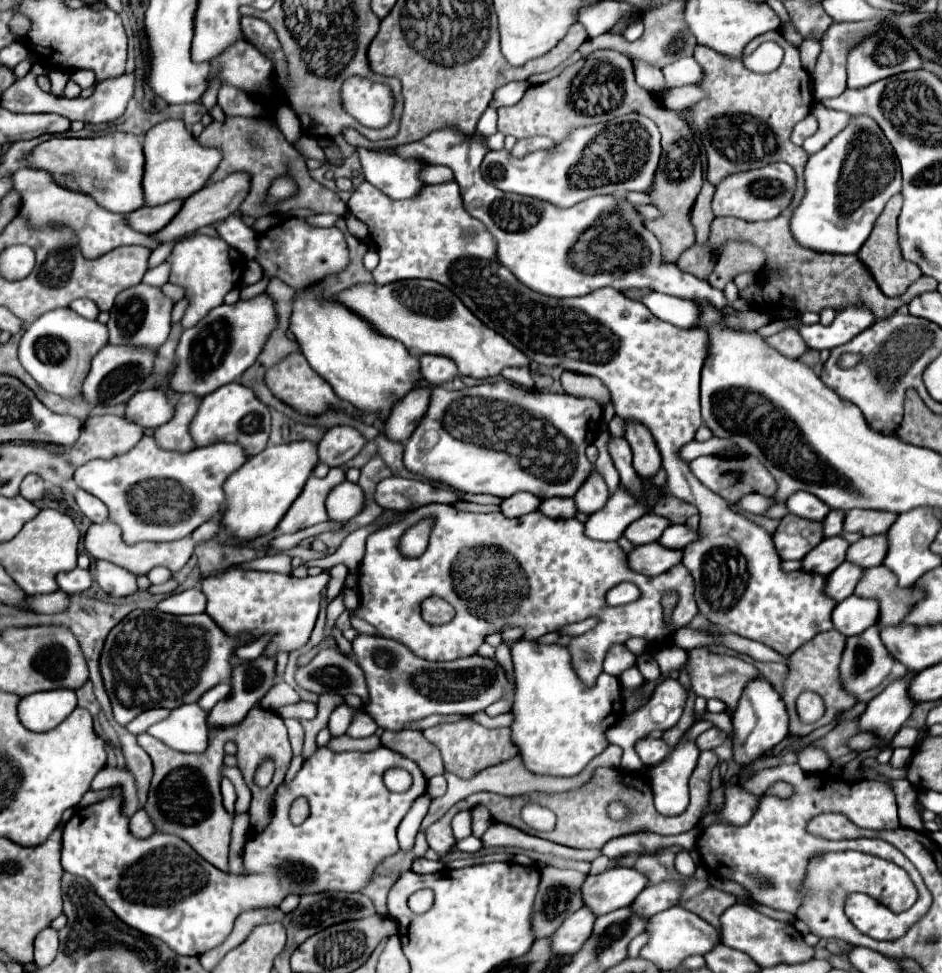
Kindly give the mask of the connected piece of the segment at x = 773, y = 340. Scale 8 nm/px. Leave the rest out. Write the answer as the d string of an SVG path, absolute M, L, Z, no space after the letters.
M787 328L787 330L783 330L783 332L779 332L779 334L771 336L771 338L767 338L767 342L775 350L779 350L783 356L787 356L787 358L799 358L807 350L803 338L799 336L799 332L795 328Z

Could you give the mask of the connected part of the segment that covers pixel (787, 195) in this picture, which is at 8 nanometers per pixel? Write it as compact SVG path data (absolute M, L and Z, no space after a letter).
M775 162L759 170L747 170L741 174L727 176L715 190L713 214L715 216L735 216L743 220L773 220L781 214L793 200L795 194L795 172L785 162Z

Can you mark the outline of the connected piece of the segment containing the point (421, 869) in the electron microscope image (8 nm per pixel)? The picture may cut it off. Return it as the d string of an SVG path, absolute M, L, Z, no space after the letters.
M424 857L415 859L411 868L411 870L417 874L432 874L443 869L444 865L440 861L432 861Z

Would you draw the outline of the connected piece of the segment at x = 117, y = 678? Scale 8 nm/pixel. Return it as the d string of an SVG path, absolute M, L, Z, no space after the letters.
M131 610L107 636L99 668L113 706L113 718L125 726L149 708L175 708L197 702L203 692L231 676L235 650L253 638L231 638L209 614L171 616L159 610Z

